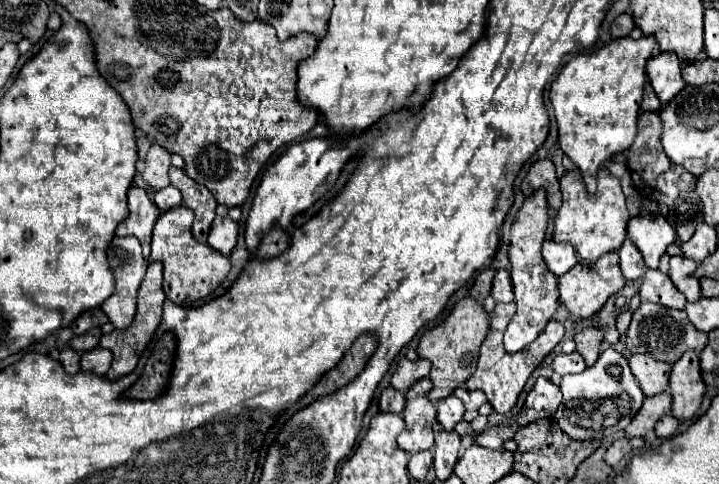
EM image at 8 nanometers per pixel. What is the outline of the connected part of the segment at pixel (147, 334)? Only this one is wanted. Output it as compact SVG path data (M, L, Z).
M149 263L147 267L147 275L145 279L141 281L141 287L139 287L139 297L137 297L137 313L135 313L135 319L133 323L127 327L127 329L113 329L109 335L103 335L101 337L101 347L107 347L113 351L113 365L111 369L107 371L107 379L109 381L115 381L127 373L131 373L139 361L139 355L143 353L143 349L147 347L147 343L151 341L155 329L159 327L161 323L161 311L163 311L163 301L165 301L165 293L163 293L163 267L159 263Z

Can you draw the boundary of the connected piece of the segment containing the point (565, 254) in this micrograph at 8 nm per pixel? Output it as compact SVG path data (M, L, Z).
M551 239L543 241L543 259L545 259L549 271L553 271L557 277L577 265L577 257L575 257L575 251L571 249L571 245L555 243Z

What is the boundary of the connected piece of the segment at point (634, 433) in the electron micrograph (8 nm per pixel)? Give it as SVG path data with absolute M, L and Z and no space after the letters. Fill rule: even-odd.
M667 391L659 393L659 395L653 395L653 397L645 397L641 409L633 417L633 421L627 425L625 437L627 439L643 437L667 413L671 413L671 395Z

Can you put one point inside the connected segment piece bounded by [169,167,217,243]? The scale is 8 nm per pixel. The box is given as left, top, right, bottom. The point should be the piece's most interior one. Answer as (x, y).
(196, 197)

